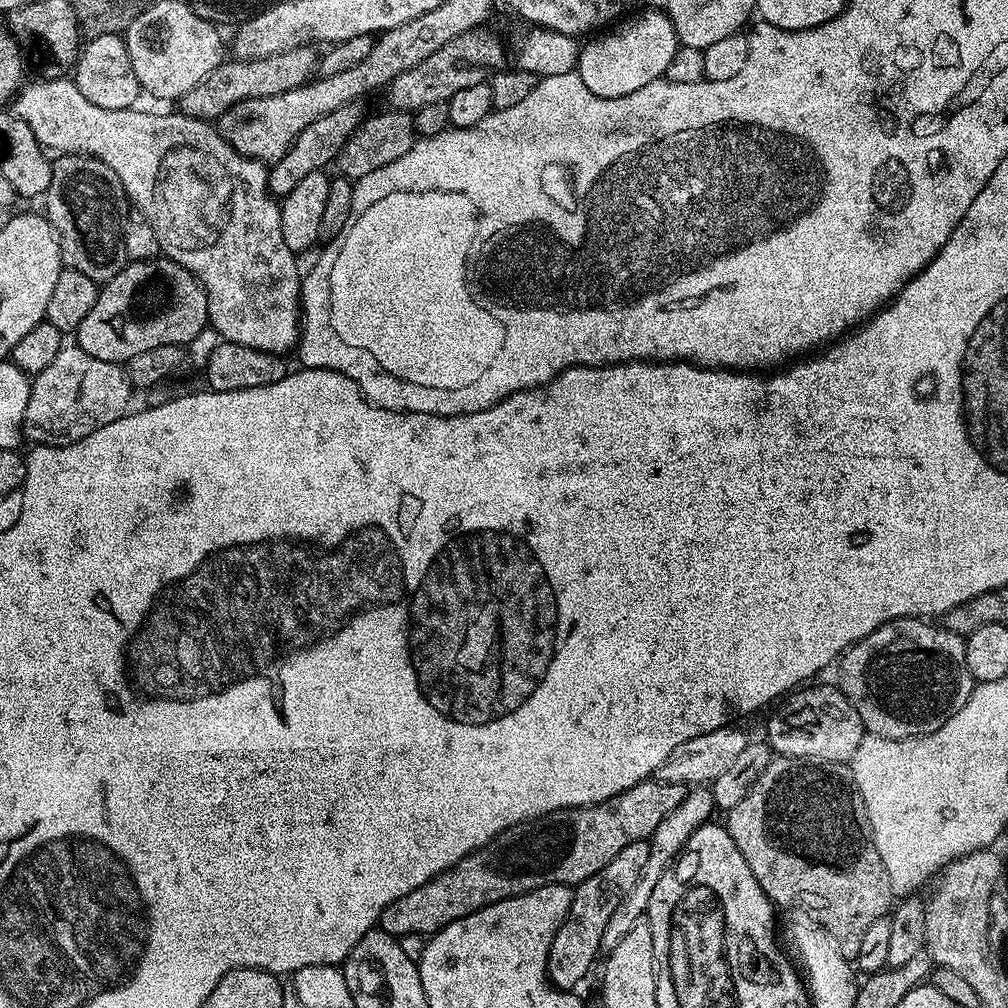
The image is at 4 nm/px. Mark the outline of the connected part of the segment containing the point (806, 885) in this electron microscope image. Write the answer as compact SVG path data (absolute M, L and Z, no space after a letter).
M777 755L750 785L746 796L726 812L726 818L734 846L742 850L746 866L750 866L754 878L758 878L758 886L762 886L773 905L797 904L805 908L808 911L805 913L840 943L845 956L856 957L862 934L878 918L889 915L894 893L890 874L886 874L886 866L882 866L882 858L878 858L872 841L868 815L851 767L830 763L817 766L799 758Z

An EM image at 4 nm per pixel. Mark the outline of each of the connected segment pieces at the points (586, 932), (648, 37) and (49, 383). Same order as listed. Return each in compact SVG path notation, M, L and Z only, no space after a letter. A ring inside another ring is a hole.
M647 840L630 842L626 850L614 854L598 874L586 878L580 884L575 885L570 910L550 946L548 955L548 978L554 988L572 990L588 976L592 963L596 960L596 954L600 950L600 943L608 932L608 927L617 919L618 906L634 890L642 869L646 867L646 861L650 859L650 843Z
M649 7L643 11L633 11L608 30L613 32L605 31L600 34L605 36L597 35L592 38L597 40L589 39L589 44L585 43L581 47L576 71L580 73L590 94L598 98L622 98L626 94L634 94L634 90L642 90L642 86L650 86L650 82L661 79L667 73L670 62L674 62L676 57L676 31L664 12Z
M75 344L61 348L58 357L31 381L21 429L33 445L72 445L81 441L87 434L127 415L130 394L134 392L120 364L91 357Z

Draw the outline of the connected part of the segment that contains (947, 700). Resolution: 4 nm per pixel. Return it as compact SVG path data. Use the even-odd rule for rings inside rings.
M924 618L892 620L839 657L838 687L858 710L865 733L891 740L930 734L966 706L974 681L966 666L965 637L932 624Z

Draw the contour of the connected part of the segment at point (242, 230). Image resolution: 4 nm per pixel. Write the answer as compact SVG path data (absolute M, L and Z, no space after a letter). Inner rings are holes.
M75 79L68 80L40 80L37 84L29 83L21 87L14 97L14 115L22 118L26 126L34 130L38 142L45 148L56 154L79 154L82 156L93 156L95 160L101 160L114 174L118 174L118 182L122 182L125 197L136 203L136 208L143 219L150 222L154 234L158 234L160 251L168 259L178 262L190 274L196 276L196 280L203 286L204 293L208 299L208 322L211 331L220 335L221 341L230 344L241 344L250 346L254 350L263 352L274 352L277 354L288 354L288 351L297 347L300 339L300 325L302 323L302 309L300 306L300 285L302 283L302 268L296 265L297 253L286 246L286 238L282 238L282 218L280 217L280 204L268 191L268 168L261 161L251 160L242 154L238 154L225 142L223 136L209 121L196 120L192 116L175 114L176 116L159 116L156 112L139 112L139 107L133 106L126 110L102 110L102 106L94 106L78 90Z

